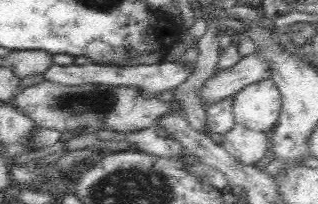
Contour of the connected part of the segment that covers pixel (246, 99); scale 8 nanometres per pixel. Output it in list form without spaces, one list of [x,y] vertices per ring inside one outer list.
[[[265,79],[233,96],[232,116],[247,130],[267,136],[278,124],[281,106],[279,89],[271,79]]]

